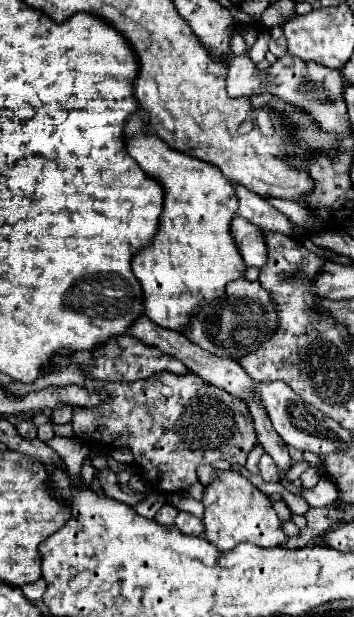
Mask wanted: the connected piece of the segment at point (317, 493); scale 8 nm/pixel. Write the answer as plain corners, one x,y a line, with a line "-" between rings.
321,477
321,480
317,482
317,486
313,490
305,490
301,492
301,496
313,506
313,508
325,508
325,506
331,506
337,496
335,496
335,486
328,477

